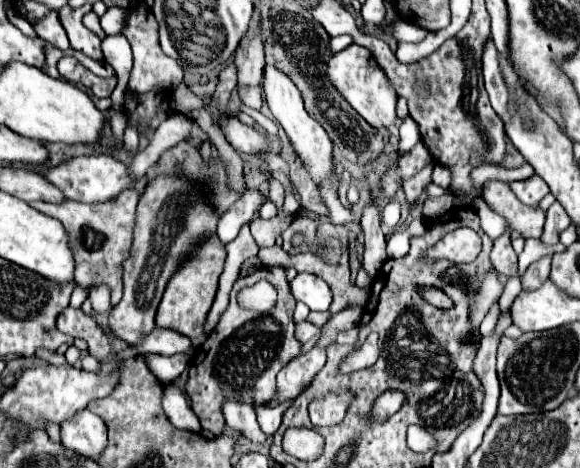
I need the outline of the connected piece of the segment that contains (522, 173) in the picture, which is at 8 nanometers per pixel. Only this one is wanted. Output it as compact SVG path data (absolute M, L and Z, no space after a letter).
M527 163L521 165L521 167L517 167L517 169L505 169L505 173L507 173L505 181L525 181L525 179L529 179L529 177L535 175L533 167L527 165Z

